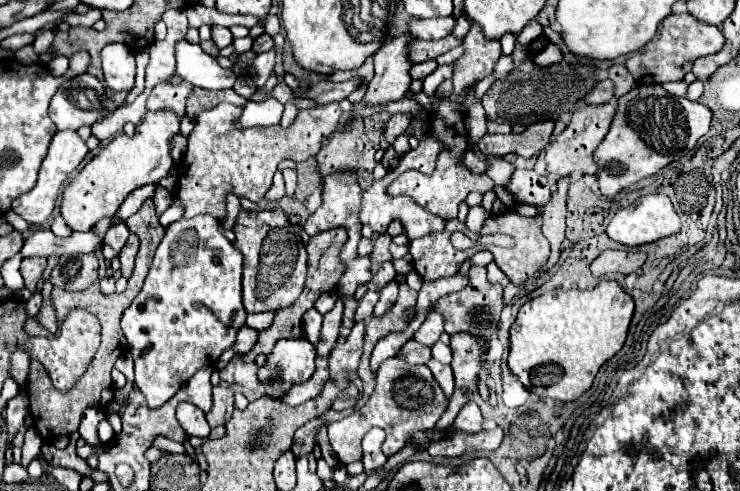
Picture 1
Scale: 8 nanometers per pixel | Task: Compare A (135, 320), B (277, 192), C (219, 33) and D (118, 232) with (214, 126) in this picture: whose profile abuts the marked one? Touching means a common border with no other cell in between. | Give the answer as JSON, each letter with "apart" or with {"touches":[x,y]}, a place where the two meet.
{"A":{"touches":[203,214]},"B":{"touches":[271,184]},"C":"apart","D":"apart"}

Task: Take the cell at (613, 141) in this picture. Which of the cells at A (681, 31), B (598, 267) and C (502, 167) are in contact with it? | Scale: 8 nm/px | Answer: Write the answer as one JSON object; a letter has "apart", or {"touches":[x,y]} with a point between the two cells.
{"A":{"touches":[648,84]},"B":"apart","C":"apart"}

